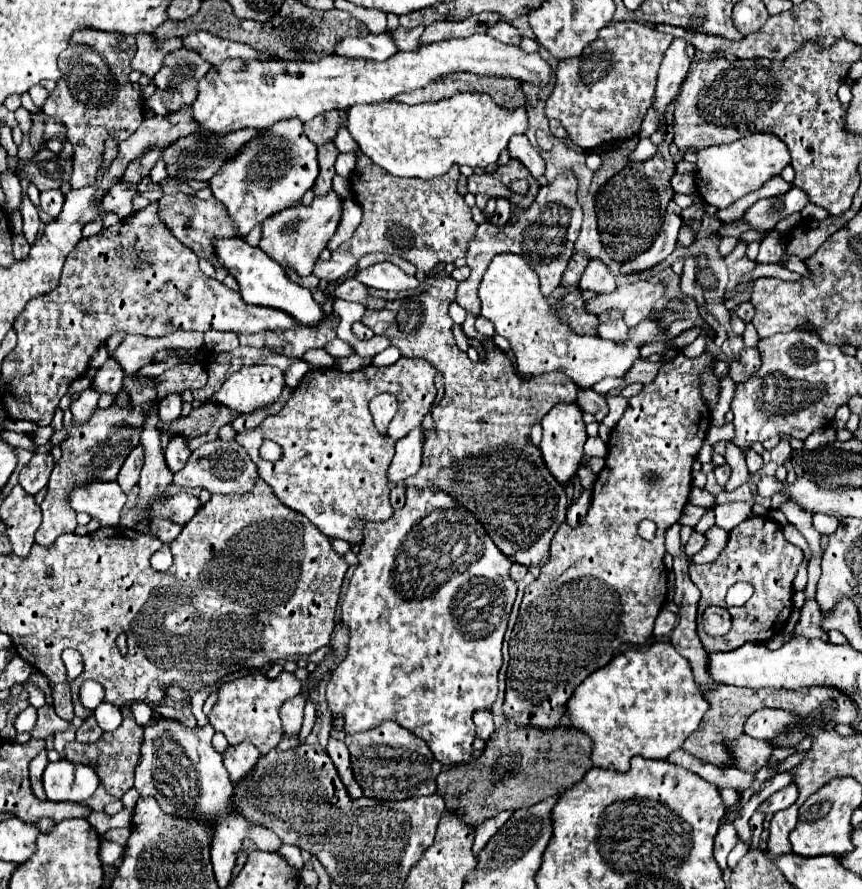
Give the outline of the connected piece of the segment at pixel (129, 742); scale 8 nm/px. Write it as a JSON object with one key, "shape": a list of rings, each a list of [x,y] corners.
{"shape":[[[129,706],[121,708],[123,714],[123,724],[115,730],[115,732],[105,732],[97,742],[93,744],[79,744],[79,742],[69,742],[65,746],[65,756],[71,762],[83,762],[83,764],[91,764],[99,778],[101,784],[105,786],[105,790],[115,796],[121,798],[129,788],[133,788],[133,778],[135,778],[135,766],[139,764],[141,758],[141,744],[143,744],[143,726],[139,726],[129,710]]]}

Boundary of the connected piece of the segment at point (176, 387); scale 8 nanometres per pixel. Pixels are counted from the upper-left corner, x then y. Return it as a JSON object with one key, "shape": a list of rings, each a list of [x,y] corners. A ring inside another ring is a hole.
{"shape":[[[197,362],[193,366],[179,364],[177,368],[167,370],[157,378],[157,394],[161,400],[171,392],[183,394],[183,390],[199,390],[205,384],[207,384],[207,366],[203,366],[203,362]]]}

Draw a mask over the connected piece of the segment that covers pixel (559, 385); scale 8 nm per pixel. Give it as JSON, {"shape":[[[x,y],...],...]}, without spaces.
{"shape":[[[447,276],[425,292],[417,292],[389,302],[389,308],[383,308],[381,312],[367,310],[363,314],[365,326],[369,326],[375,334],[387,336],[391,340],[391,346],[397,346],[403,356],[429,360],[445,380],[445,394],[431,412],[435,428],[425,430],[423,436],[423,464],[415,476],[405,480],[405,486],[439,488],[447,492],[463,508],[475,514],[489,538],[509,560],[525,566],[539,566],[549,556],[549,544],[553,534],[565,522],[567,492],[565,486],[561,486],[561,482],[557,482],[557,478],[549,472],[541,450],[531,444],[529,432],[533,420],[541,420],[555,404],[575,402],[577,386],[573,380],[569,380],[569,376],[561,372],[531,376],[529,380],[521,378],[507,354],[493,344],[493,338],[489,338],[487,342],[485,362],[469,360],[469,356],[461,352],[455,344],[453,320],[447,314],[449,304],[455,300],[455,290],[457,282]]]}

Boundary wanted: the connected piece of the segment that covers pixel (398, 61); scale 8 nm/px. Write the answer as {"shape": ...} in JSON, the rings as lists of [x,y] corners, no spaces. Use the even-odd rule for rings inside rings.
{"shape":[[[487,34],[433,42],[417,52],[397,52],[383,62],[355,60],[347,56],[327,56],[317,62],[233,58],[211,66],[211,70],[199,80],[193,118],[201,124],[201,130],[209,134],[225,134],[241,128],[269,128],[291,118],[307,122],[333,108],[345,110],[357,102],[375,104],[391,100],[401,92],[425,88],[429,82],[451,72],[513,78],[537,88],[549,86],[553,78],[549,62],[539,54],[527,54],[519,46],[497,42]]]}

